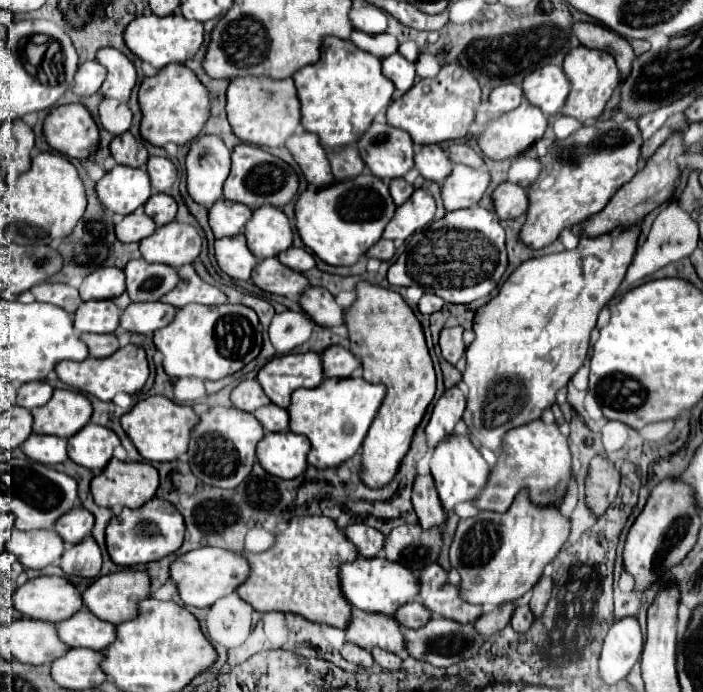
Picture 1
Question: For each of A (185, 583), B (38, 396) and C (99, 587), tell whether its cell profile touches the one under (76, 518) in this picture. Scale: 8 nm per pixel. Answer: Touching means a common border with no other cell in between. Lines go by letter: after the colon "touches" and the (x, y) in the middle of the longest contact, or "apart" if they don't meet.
A: apart
B: apart
C: apart

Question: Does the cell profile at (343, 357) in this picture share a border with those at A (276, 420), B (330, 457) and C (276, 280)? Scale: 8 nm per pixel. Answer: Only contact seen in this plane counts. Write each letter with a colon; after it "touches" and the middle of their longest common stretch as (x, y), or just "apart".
A: apart
B: touches (342, 377)
C: apart

